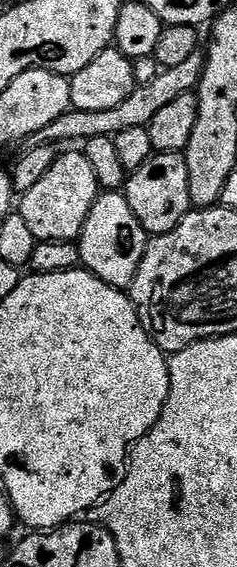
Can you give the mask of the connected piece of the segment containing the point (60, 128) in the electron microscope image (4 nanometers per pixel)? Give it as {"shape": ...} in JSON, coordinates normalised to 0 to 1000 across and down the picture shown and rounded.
{"shape":[[[852,92],[797,97],[751,118],[675,120],[662,139],[574,153],[527,175],[527,182],[494,182],[460,196],[342,196],[338,192],[287,192],[274,203],[224,210],[207,224],[156,231],[122,243],[131,256],[224,256],[245,257],[249,249],[333,249],[363,252],[376,245],[414,242],[481,242],[511,231],[544,231],[544,224],[620,226],[637,219],[646,203],[684,196],[709,182],[730,182],[785,164],[823,164],[840,153],[840,143],[857,136],[857,111],[865,101]]]}

